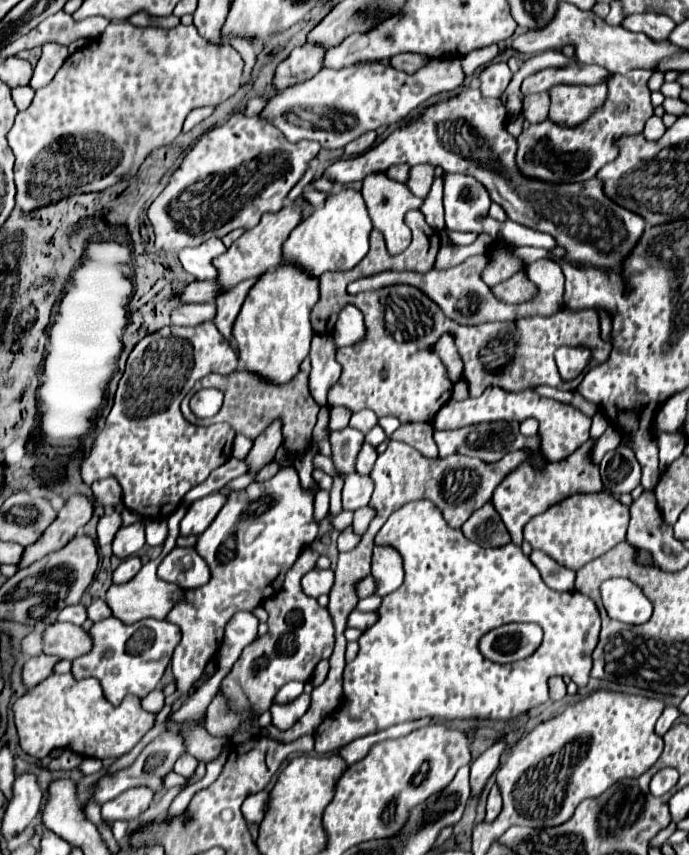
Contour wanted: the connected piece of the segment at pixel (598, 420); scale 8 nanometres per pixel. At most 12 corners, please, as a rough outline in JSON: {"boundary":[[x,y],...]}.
{"boundary":[[596,412],[592,418],[590,436],[596,440],[610,422],[602,412]]}

